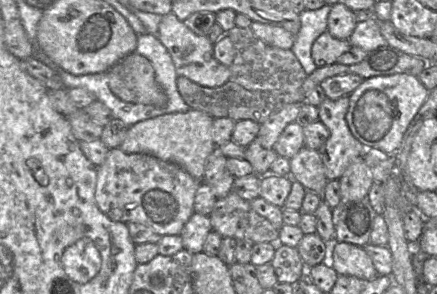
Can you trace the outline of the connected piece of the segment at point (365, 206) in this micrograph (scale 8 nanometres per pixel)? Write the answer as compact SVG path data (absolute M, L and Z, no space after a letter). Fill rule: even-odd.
M368 198L349 203L339 203L333 208L335 240L364 247L370 242L374 220L378 214Z

